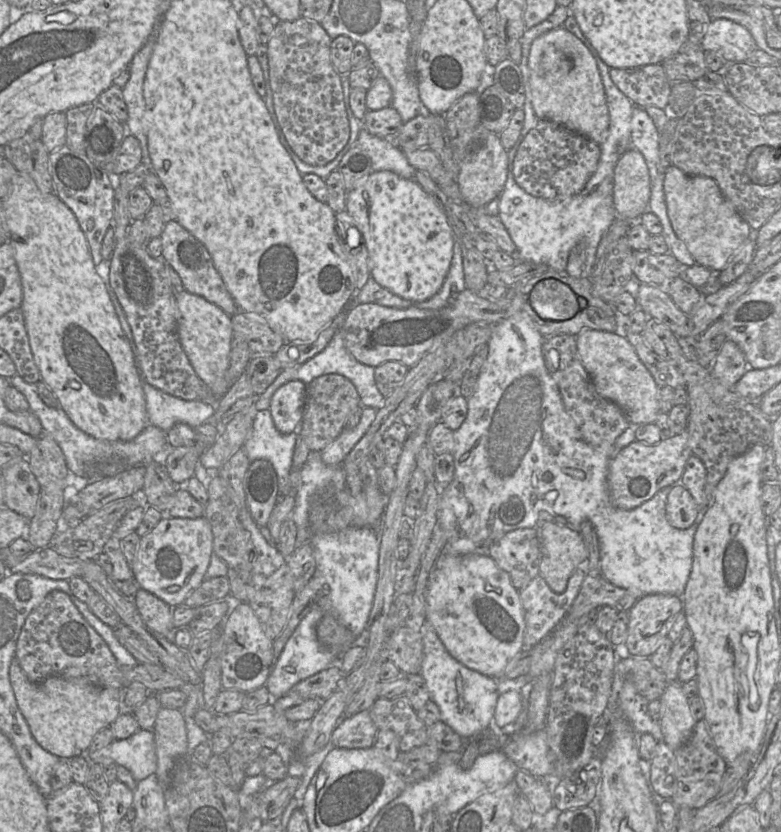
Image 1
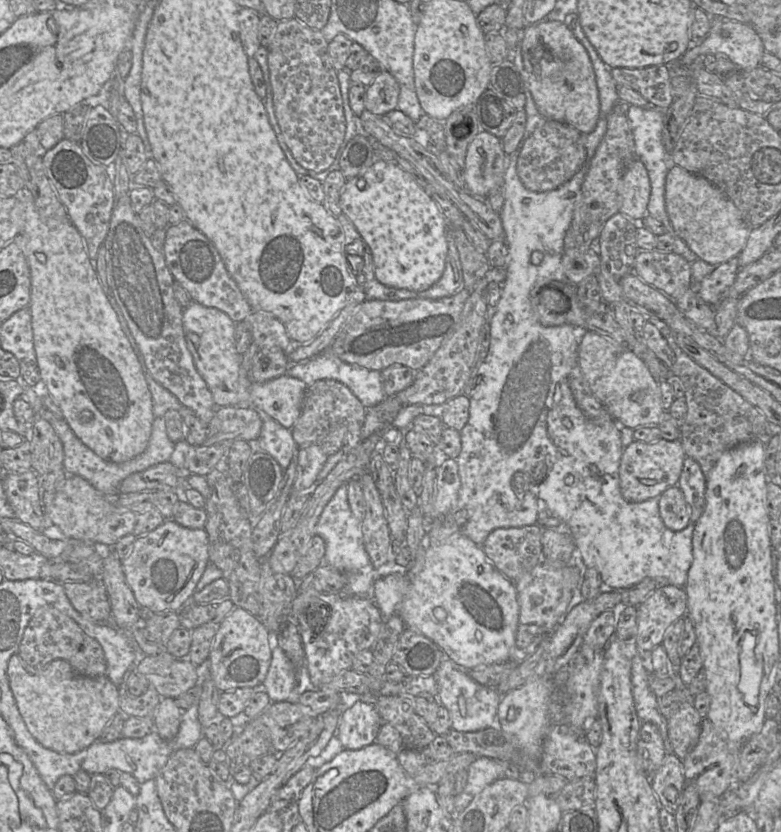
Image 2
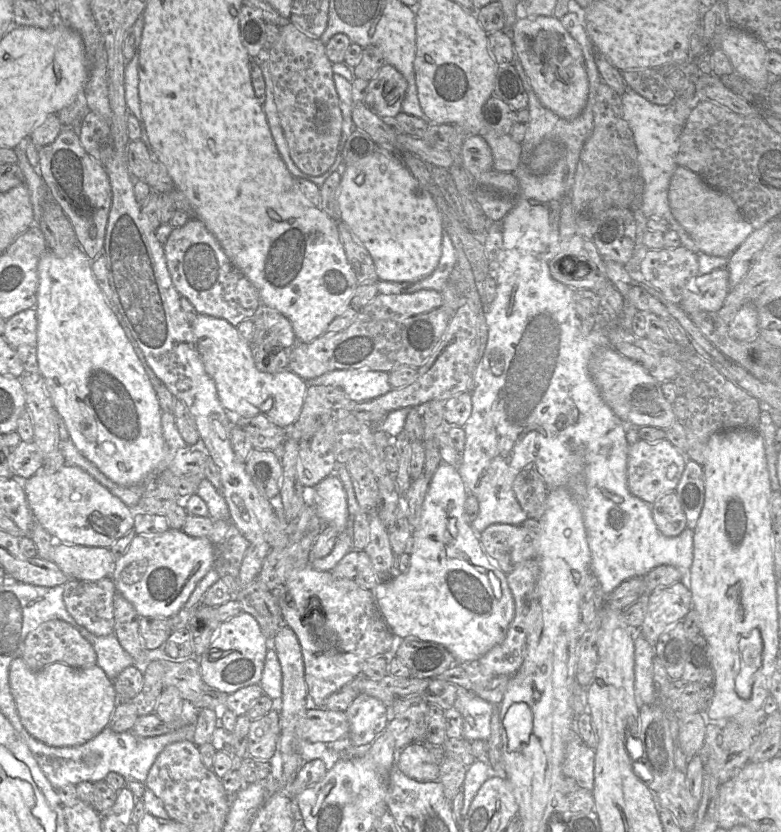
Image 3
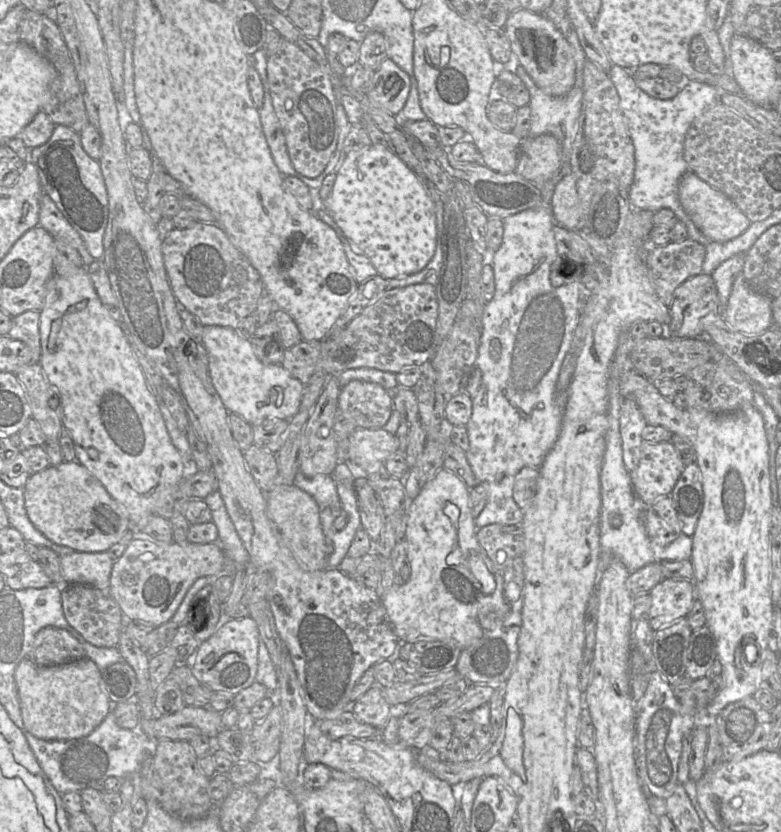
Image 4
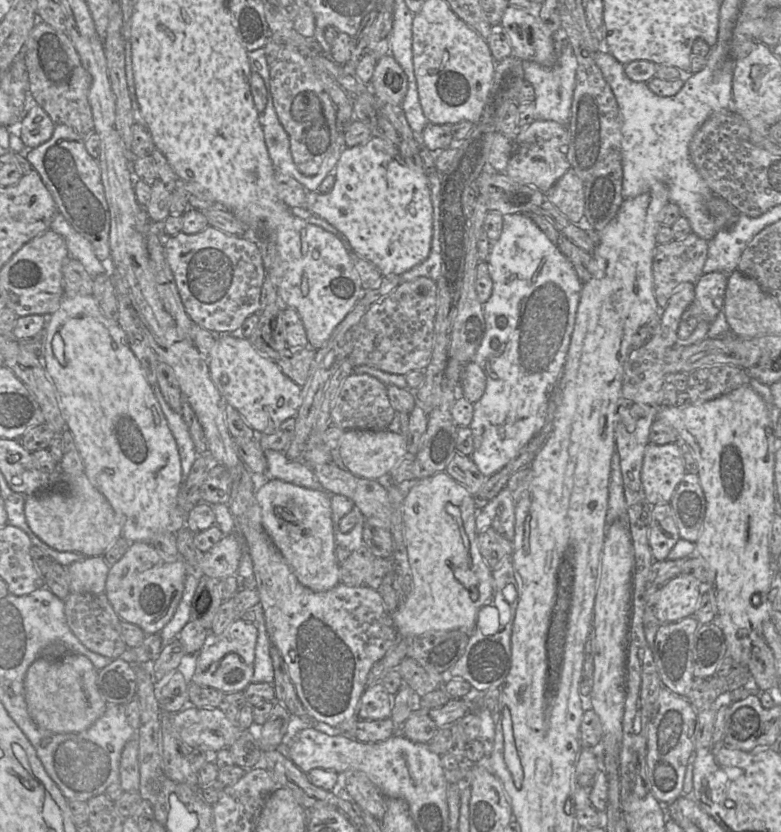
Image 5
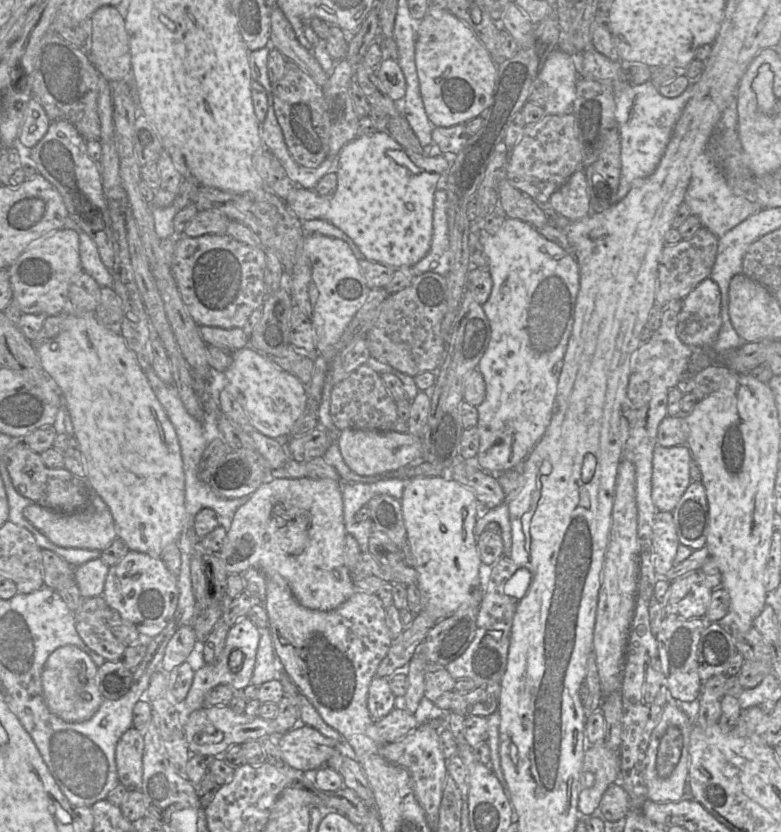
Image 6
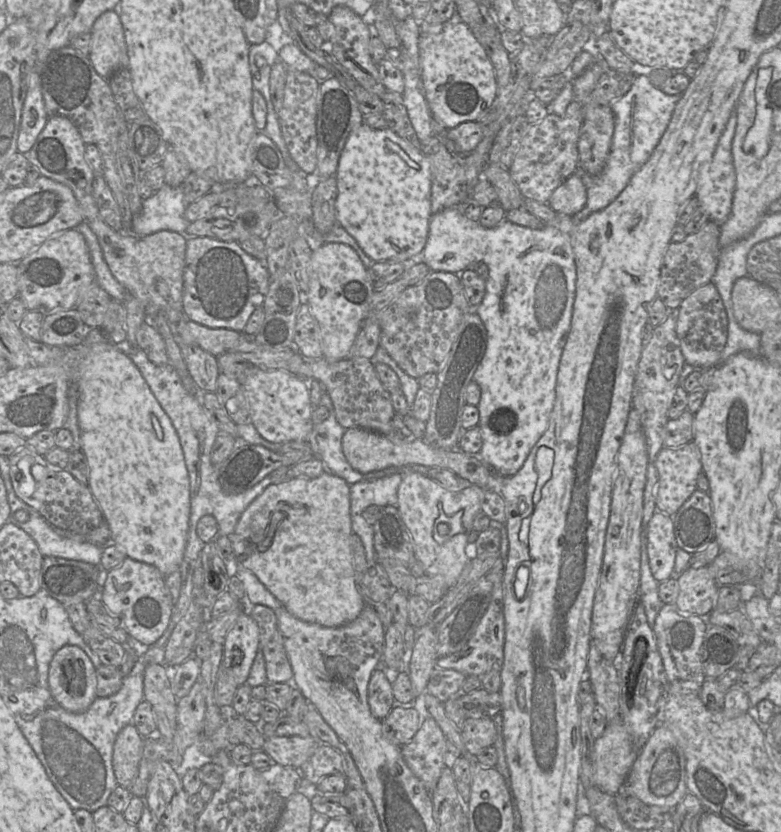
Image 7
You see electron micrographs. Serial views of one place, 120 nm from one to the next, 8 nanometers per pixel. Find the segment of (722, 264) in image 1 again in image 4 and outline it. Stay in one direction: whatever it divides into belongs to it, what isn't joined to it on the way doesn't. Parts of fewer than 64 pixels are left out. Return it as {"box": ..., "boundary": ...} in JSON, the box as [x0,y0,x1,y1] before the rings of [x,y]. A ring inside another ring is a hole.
{"box":[678,170,751,242],"boundary":[[[688,170],[678,185],[680,203],[700,232],[713,242],[727,242],[744,233],[751,224],[747,216],[724,193],[701,180]]]}

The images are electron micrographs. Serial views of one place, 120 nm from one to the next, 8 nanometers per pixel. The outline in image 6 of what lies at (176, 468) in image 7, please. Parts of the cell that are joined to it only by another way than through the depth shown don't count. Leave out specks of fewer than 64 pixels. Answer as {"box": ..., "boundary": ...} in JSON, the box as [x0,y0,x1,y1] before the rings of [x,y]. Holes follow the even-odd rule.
{"box":[37,313,185,557],"boundary":[[[71,313],[64,322],[64,328],[56,336],[55,342],[58,347],[56,350],[51,349],[53,340],[48,340],[37,349],[37,355],[44,371],[50,376],[63,401],[66,403],[68,412],[72,421],[74,437],[79,443],[80,450],[86,467],[86,481],[95,494],[100,496],[108,506],[113,520],[117,538],[125,542],[129,550],[142,552],[151,556],[160,557],[164,547],[177,542],[184,524],[184,497],[185,497],[185,479],[183,461],[180,452],[180,446],[176,432],[167,417],[162,405],[156,397],[144,370],[139,365],[136,355],[131,351],[122,334],[116,334],[105,328],[96,318],[95,314],[76,315]]]}

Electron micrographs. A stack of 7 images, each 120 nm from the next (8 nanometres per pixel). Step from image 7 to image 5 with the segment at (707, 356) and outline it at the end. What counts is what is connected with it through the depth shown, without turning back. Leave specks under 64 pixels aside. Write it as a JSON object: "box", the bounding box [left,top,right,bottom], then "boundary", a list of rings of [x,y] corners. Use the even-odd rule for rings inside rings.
{"box":[677,272,728,339],"boundary":[[[722,272],[703,274],[695,284],[693,302],[685,310],[679,322],[677,335],[688,339],[701,321],[712,324],[724,305],[728,275]]]}

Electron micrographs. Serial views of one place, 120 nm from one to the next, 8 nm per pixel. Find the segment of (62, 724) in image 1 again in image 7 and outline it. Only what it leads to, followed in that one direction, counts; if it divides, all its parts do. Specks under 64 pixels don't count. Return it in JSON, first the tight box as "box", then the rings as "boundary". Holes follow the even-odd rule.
{"box":[48,645,96,711],"boundary":[[[76,645],[61,647],[52,657],[48,670],[52,697],[65,710],[86,711],[96,699],[96,668]]]}

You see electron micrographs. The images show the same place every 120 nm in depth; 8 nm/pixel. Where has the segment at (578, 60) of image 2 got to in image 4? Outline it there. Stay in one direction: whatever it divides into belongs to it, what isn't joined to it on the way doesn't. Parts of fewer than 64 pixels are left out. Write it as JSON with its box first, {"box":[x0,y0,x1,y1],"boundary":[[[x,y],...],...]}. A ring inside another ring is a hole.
{"box":[504,9,575,97],"boundary":[[[518,9],[510,13],[504,29],[518,62],[539,88],[558,97],[571,90],[575,83],[573,48],[553,22],[544,14]]]}

